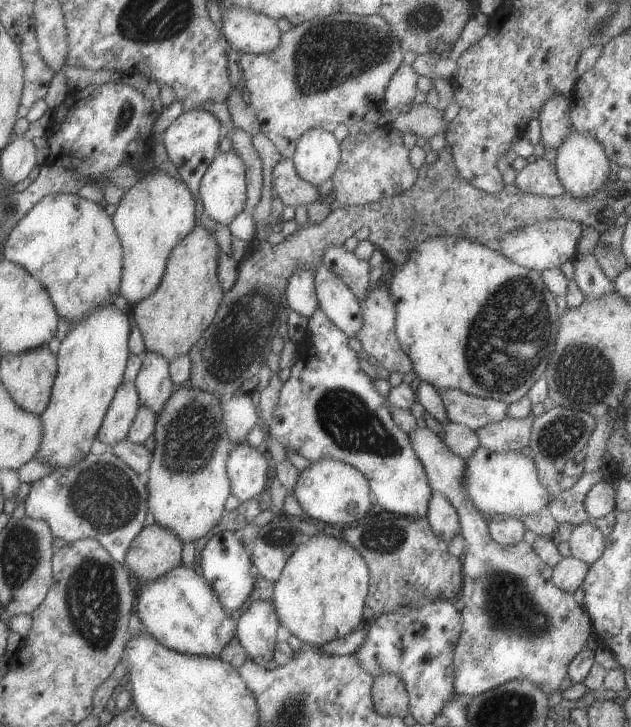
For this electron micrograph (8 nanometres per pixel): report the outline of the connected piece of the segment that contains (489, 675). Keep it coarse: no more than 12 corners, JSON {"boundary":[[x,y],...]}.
{"boundary":[[407,438],[466,543],[454,693],[527,678],[561,694],[592,632],[522,540],[501,546],[465,459]]}

